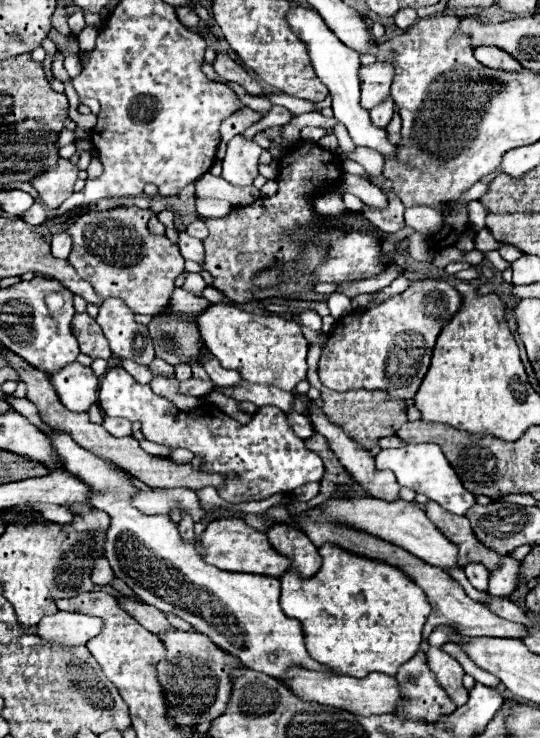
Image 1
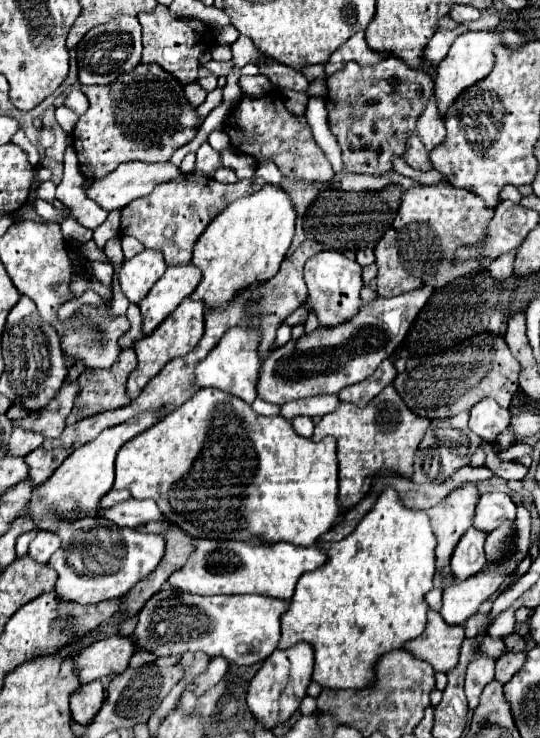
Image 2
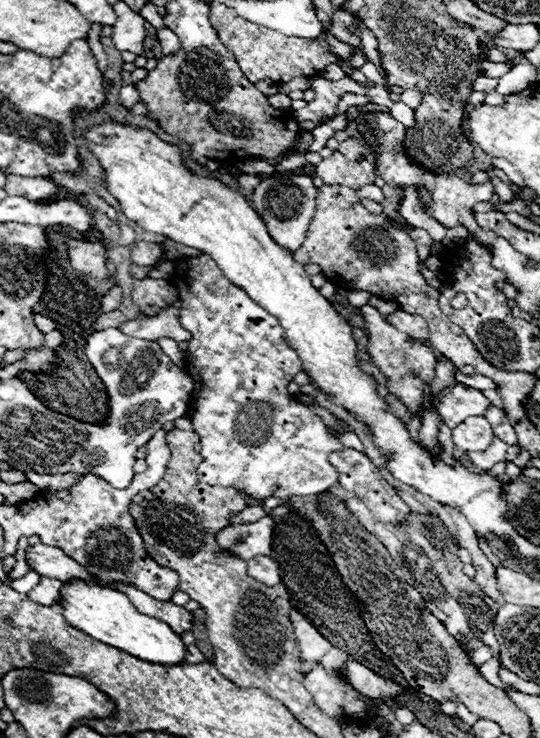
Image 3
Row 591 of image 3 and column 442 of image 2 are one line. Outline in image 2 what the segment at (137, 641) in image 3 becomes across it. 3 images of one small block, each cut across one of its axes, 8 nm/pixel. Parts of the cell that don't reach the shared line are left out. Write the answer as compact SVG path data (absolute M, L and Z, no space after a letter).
M478 30L478 32L464 32L460 34L448 56L436 66L436 78L434 78L434 92L436 92L436 98L438 98L438 108L442 110L442 118L446 116L446 106L450 106L450 102L454 102L454 98L466 88L466 86L472 86L474 82L486 78L496 62L496 56L494 56L494 48L496 46L502 46L502 32L500 30Z

